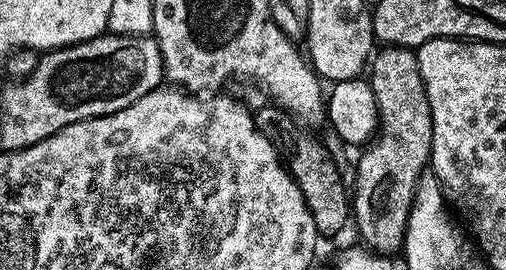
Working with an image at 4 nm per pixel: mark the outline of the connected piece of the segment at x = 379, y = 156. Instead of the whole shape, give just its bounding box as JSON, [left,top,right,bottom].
[351,108,432,254]

